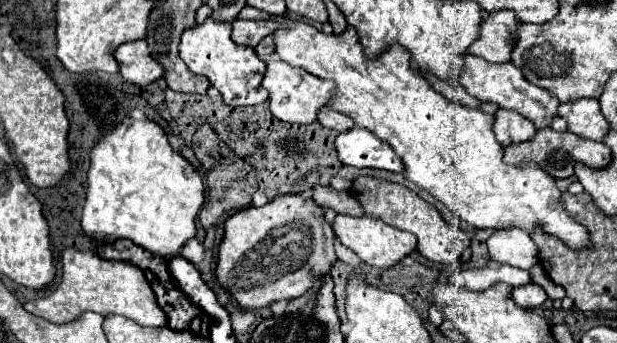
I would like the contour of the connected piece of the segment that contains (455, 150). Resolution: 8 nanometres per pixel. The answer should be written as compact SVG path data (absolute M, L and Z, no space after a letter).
M281 17L281 23L287 29L277 29L271 33L275 41L275 55L279 55L281 61L293 67L301 67L315 77L335 81L335 91L331 95L329 107L337 113L351 117L355 125L371 131L375 137L391 145L403 163L403 175L411 183L445 203L461 221L481 229L523 227L527 233L531 233L537 223L543 223L545 233L559 237L573 249L589 245L587 229L579 225L573 217L569 217L563 209L559 199L561 191L557 189L555 179L551 179L551 175L547 175L543 169L535 167L535 163L525 161L521 165L507 165L503 161L503 147L499 145L491 129L493 117L489 113L483 113L481 109L463 107L437 93L427 79L411 71L411 55L407 55L403 47L391 47L391 51L385 51L383 55L379 55L379 59L367 59L351 25L347 25L345 31L339 35L327 35L313 25L291 17Z

